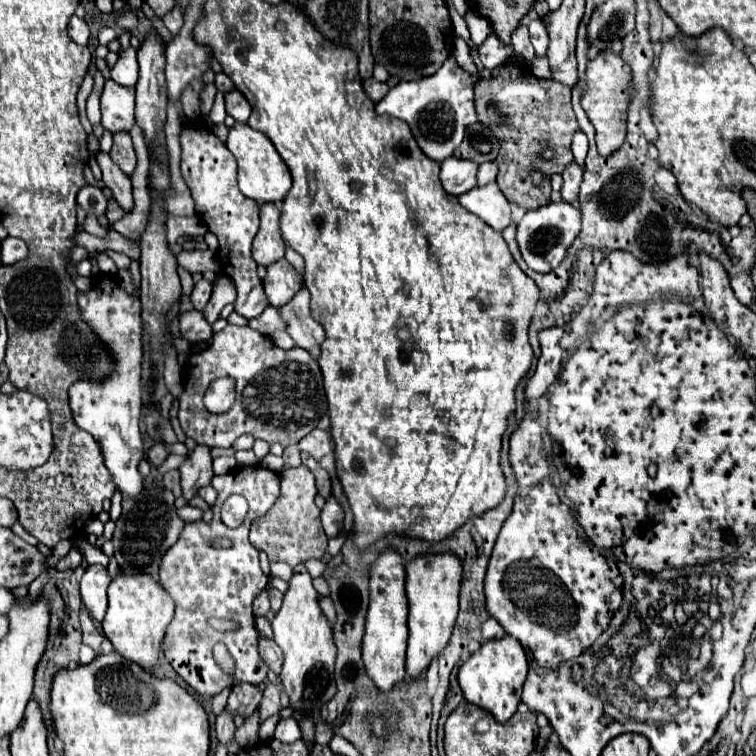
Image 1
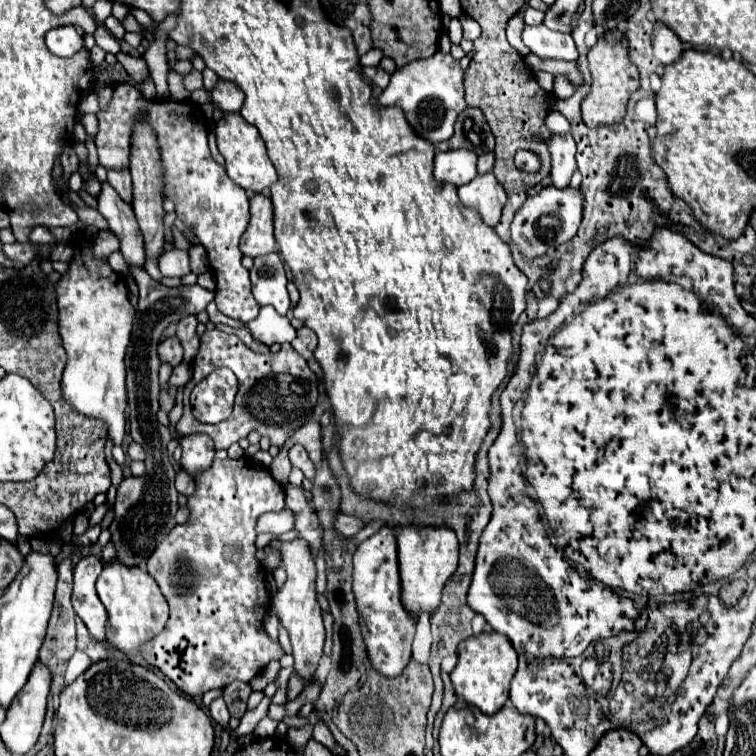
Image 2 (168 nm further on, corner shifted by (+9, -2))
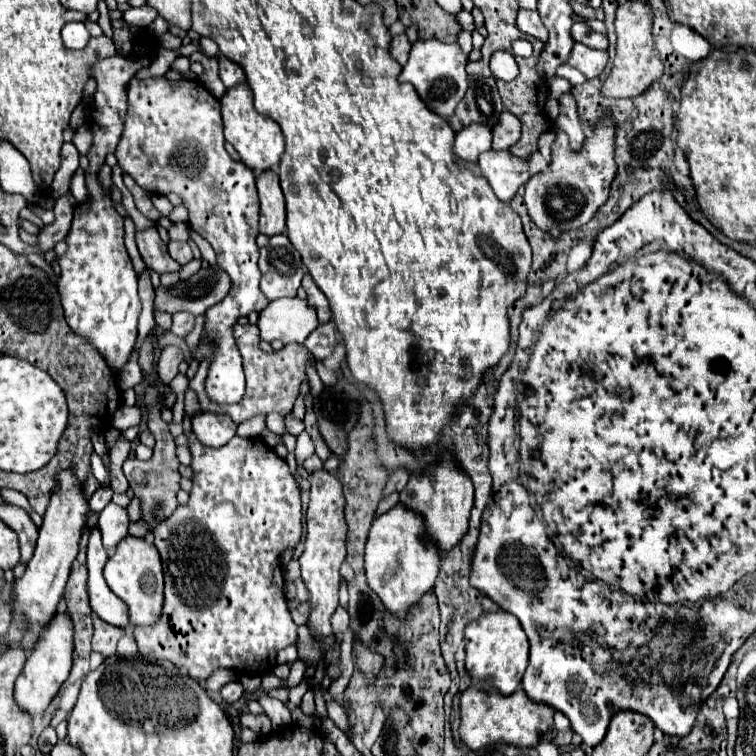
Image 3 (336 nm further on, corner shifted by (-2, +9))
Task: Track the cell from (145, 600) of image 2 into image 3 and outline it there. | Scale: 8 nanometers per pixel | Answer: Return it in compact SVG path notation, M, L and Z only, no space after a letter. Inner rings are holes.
M125 536L119 544L115 554L105 564L105 580L109 588L129 606L129 620L135 626L155 624L163 610L163 568L157 548L147 542L145 538Z

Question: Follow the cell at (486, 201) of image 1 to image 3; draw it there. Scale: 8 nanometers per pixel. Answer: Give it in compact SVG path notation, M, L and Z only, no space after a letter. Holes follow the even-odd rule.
M507 150L483 152L483 156L479 156L479 166L501 202L511 202L519 186L523 186L531 176L527 160L513 156Z

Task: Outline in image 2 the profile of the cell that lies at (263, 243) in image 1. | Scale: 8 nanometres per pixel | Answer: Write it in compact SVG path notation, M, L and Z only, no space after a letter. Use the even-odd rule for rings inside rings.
M254 195L250 199L250 223L240 239L240 251L248 257L260 257L276 251L272 227L272 201L268 195Z

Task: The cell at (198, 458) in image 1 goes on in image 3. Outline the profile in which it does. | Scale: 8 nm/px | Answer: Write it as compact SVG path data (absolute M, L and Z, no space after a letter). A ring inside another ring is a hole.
M201 412L191 418L193 432L205 446L219 448L225 446L237 432L237 424L227 414L213 414L213 412Z

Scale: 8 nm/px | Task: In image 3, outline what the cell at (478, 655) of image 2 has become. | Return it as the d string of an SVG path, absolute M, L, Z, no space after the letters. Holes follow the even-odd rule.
M505 610L481 614L465 628L465 650L465 666L475 682L491 680L491 684L495 684L495 688L499 688L503 694L517 690L529 662L529 641L515 616L507 614Z

